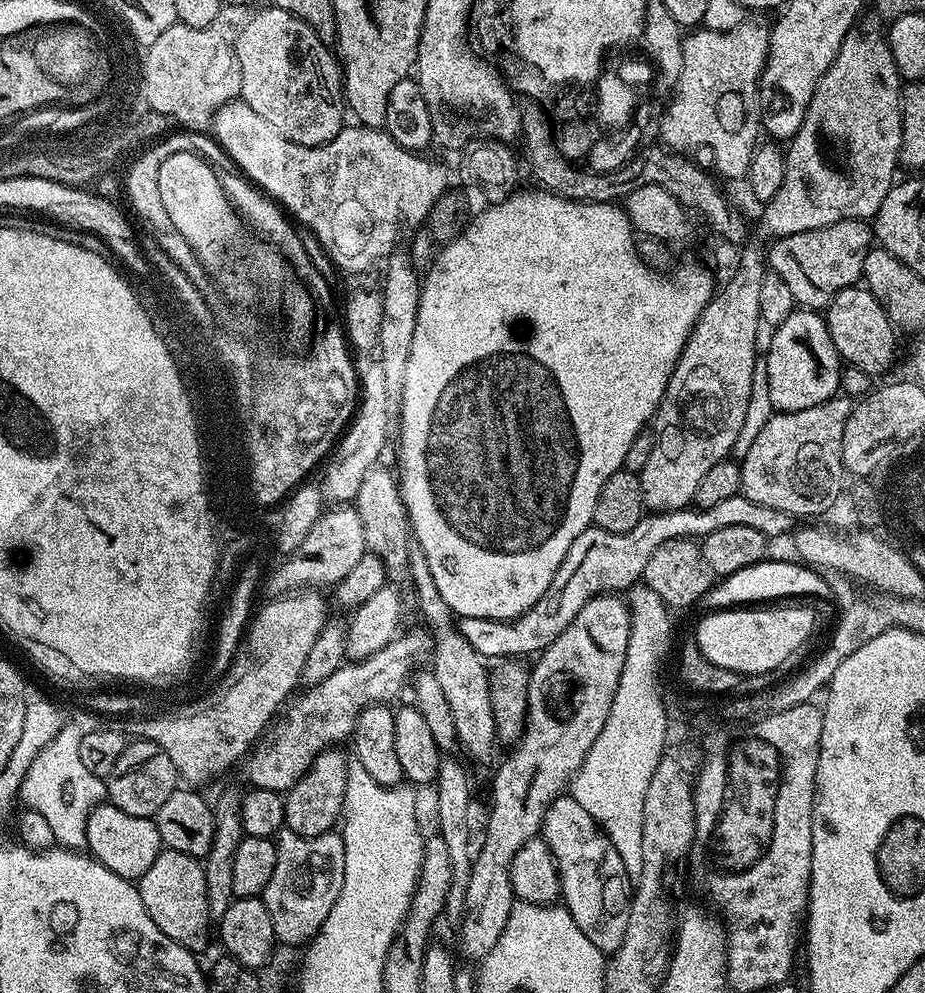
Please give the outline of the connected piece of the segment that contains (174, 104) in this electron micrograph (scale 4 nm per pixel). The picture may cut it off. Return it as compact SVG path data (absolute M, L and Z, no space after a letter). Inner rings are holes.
M224 6L210 26L195 28L174 23L170 30L162 30L154 46L149 48L143 71L148 78L148 100L185 129L207 129L216 111L240 96L242 74L236 57L238 24L235 20L235 10Z

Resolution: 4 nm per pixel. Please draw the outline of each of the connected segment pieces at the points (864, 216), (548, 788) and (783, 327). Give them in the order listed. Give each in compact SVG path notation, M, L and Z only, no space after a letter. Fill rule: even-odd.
M868 24L864 32L854 30L844 39L835 62L816 83L810 106L802 126L789 141L784 163L782 186L774 198L763 205L760 224L771 238L793 236L843 220L871 221L882 198L892 189L897 179L902 146L902 110L900 90L902 77L890 54L885 33Z
M605 594L596 596L590 602L586 602L586 606L582 606L582 610L578 610L578 614L574 618L574 622L570 622L570 626L566 626L566 630L562 630L562 634L558 634L558 638L554 638L545 652L539 653L536 665L531 665L530 675L528 678L528 717L524 719L524 734L520 737L518 743L511 749L512 756L508 756L500 764L500 769L496 772L496 777L492 780L492 809L488 812L488 825L484 828L484 841L480 844L480 853L475 853L472 861L472 873L470 874L470 886L466 890L466 906L464 907L464 921L458 929L460 936L460 952L459 955L465 956L468 960L483 961L486 956L494 950L495 943L502 936L502 932L506 928L507 919L510 918L511 910L514 905L514 897L512 894L512 883L510 882L510 874L508 868L512 865L514 854L518 854L518 850L522 850L522 846L526 846L528 840L537 839L538 833L544 827L544 815L549 806L569 787L570 781L576 775L578 769L582 766L582 762L586 758L586 754L590 750L590 746L594 746L594 738L598 738L598 734L602 734L602 726L606 726L606 714L610 714L610 702L614 702L614 690L618 690L618 678L622 674L622 662L626 662L626 642L630 640L630 614L628 613L628 605L625 597L620 594Z
M793 310L772 334L768 355L762 361L769 375L770 402L776 412L806 410L840 392L842 361L830 338L828 321L819 311Z

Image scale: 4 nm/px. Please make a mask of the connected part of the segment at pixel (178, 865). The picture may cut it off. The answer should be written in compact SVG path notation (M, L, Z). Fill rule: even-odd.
M161 850L158 858L142 874L138 881L142 906L154 918L154 926L166 934L166 938L174 938L189 952L200 954L208 944L208 899L206 898L206 874L204 865L197 857L187 856L181 852Z

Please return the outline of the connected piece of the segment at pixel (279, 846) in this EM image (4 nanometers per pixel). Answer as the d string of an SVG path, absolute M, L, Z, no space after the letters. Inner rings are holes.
M281 829L275 839L276 858L274 872L270 876L262 899L270 916L276 939L279 943L301 944L309 943L317 930L326 920L327 914L337 901L345 878L345 844L343 837L336 832L324 833L318 836L302 836L288 829Z

